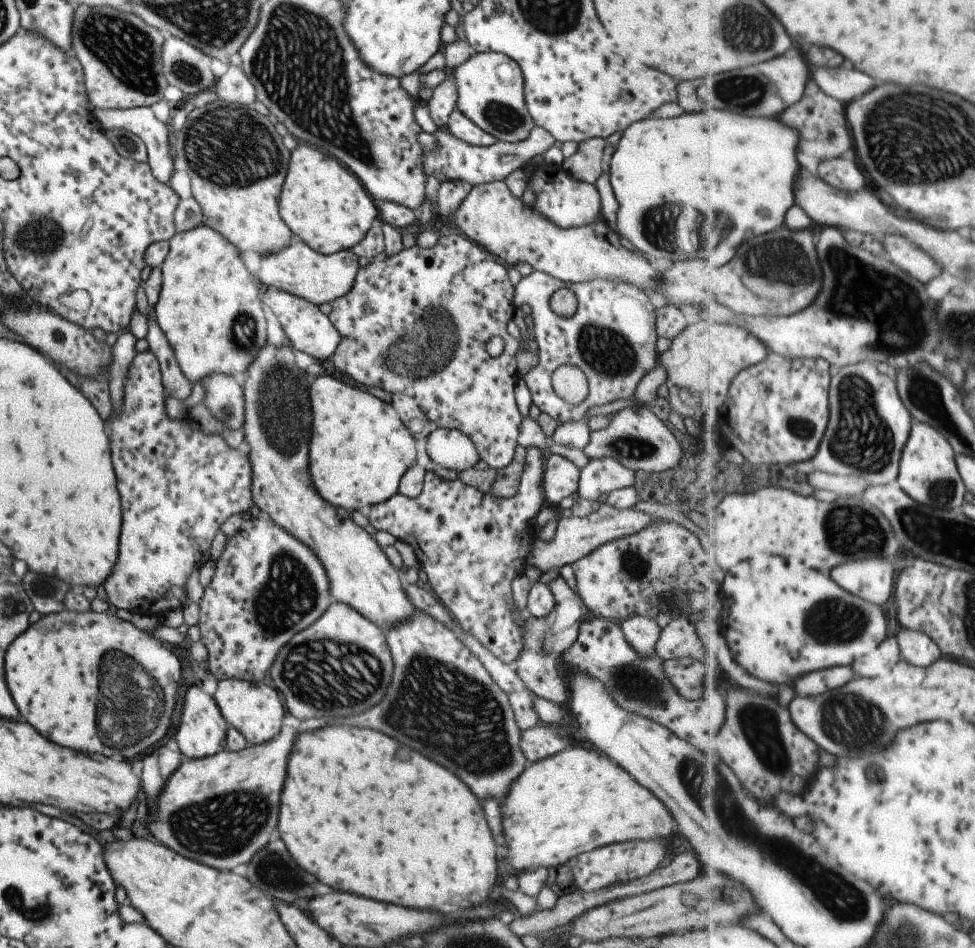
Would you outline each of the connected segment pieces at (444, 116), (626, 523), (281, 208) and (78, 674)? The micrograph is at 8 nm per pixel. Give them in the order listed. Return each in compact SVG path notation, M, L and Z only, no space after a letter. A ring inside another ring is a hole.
M447 75L432 91L431 96L425 106L433 122L439 126L446 123L453 109L456 108L455 101L458 97L456 86L451 76Z
M605 502L599 506L594 506L593 512L585 517L571 516L564 518L557 516L555 534L551 542L542 542L539 538L532 541L532 548L526 557L526 568L534 566L543 573L549 568L559 568L563 564L571 564L582 556L589 554L599 545L621 537L634 535L651 522L651 516L645 512L632 509L617 510Z
M297 142L295 148L288 151L287 176L278 198L278 213L289 227L296 240L303 241L310 249L322 255L330 255L345 249L351 249L372 227L378 218L369 196L353 173L337 159L324 155L319 149L307 142Z
M110 611L107 613L97 613L94 616L94 621L85 626L71 626L65 628L61 626L59 630L51 630L51 632L39 632L37 628L28 626L16 639L9 643L9 648L5 651L5 684L15 708L21 716L21 720L25 720L29 726L33 726L37 732L41 732L41 736L53 740L59 746L65 748L73 748L79 752L99 752L103 756L109 756L113 760L133 760L135 756L147 752L155 742L161 740L161 736L167 730L167 716L171 716L173 712L173 705L177 694L177 682L181 676L181 668L179 661L169 651L161 646L161 641L155 638L151 633L140 630L133 626L129 621L121 620L112 614Z

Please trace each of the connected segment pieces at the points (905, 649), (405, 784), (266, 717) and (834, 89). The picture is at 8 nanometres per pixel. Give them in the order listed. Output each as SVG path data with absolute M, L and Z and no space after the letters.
M903 628L897 637L902 658L918 667L931 666L944 654L926 632Z
M323 726L313 732L301 732L291 746L291 752L287 756L287 770L285 770L285 782L283 790L279 796L279 816L277 816L277 830L279 838L283 840L287 852L291 858L297 862L299 868L307 870L313 874L319 882L331 886L333 890L343 890L359 896L367 896L373 900L381 902L391 902L391 904L401 904L401 906L411 906L411 908L431 908L437 912L457 912L469 907L479 908L484 902L489 900L489 896L495 892L495 872L497 872L497 844L489 834L489 828L485 824L483 810L477 802L477 798L469 792L469 788L453 776L449 770L443 766L435 764L433 760L425 758L423 754L401 746L393 738L369 730L369 728L357 728L357 726Z
M221 679L212 695L219 707L221 716L229 727L233 727L246 740L247 745L258 745L279 734L283 706L279 694L271 686L261 682L252 683L246 680Z
M815 68L813 80L819 88L839 100L846 103L861 98L873 88L873 78L855 70L855 68Z

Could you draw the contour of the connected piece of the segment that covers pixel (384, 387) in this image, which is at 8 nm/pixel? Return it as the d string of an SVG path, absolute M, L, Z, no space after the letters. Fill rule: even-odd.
M447 232L438 238L437 243L432 248L424 249L417 245L402 248L397 254L387 257L385 260L375 258L368 262L365 267L358 267L350 291L341 298L333 299L330 302L331 311L328 314L328 319L340 336L337 348L330 356L331 364L339 372L347 374L353 382L361 384L361 388L369 388L369 392L377 392L377 388L381 388L381 392L405 392L405 388L409 388L409 392L417 392L417 404L430 423L435 424L435 427L439 429L457 429L464 432L477 446L479 458L484 460L489 468L497 470L505 468L513 458L516 447L515 439L522 419L513 399L513 387L519 378L515 369L515 354L517 354L518 344L506 329L506 324L512 319L515 307L512 302L514 287L506 270L507 266L483 247L475 244L467 237L463 238L461 234ZM493 336L497 336L503 341L502 352L497 357L491 357L485 351L485 344Z

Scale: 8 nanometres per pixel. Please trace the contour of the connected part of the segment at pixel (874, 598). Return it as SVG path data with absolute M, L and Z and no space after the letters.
M881 557L849 561L836 566L830 574L845 590L877 606L883 606L896 590L895 566Z

